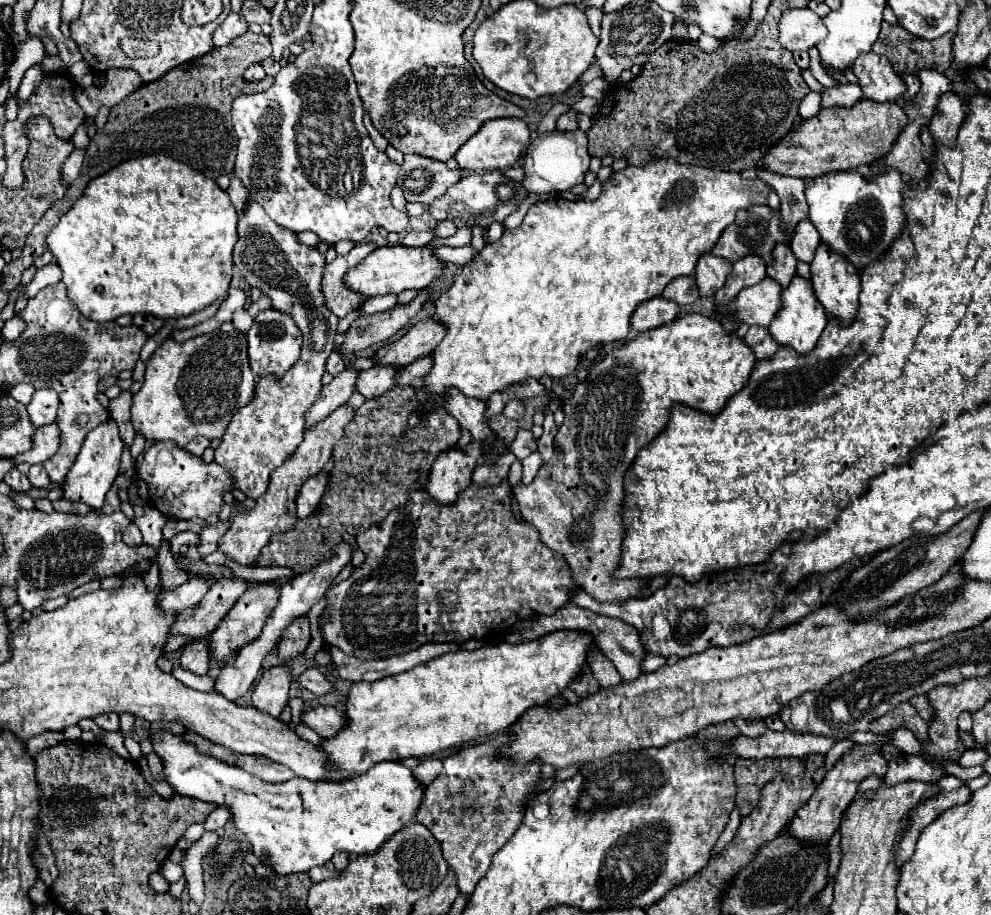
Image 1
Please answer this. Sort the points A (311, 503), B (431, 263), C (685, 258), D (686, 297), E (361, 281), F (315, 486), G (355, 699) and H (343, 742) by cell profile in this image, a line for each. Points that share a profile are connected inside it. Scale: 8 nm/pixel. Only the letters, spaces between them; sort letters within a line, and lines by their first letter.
A F
B E
C
D
G H

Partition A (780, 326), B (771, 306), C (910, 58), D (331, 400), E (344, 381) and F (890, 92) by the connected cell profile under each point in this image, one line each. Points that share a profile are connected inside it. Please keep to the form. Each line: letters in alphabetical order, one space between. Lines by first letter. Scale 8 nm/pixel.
A
B
C
D E
F

